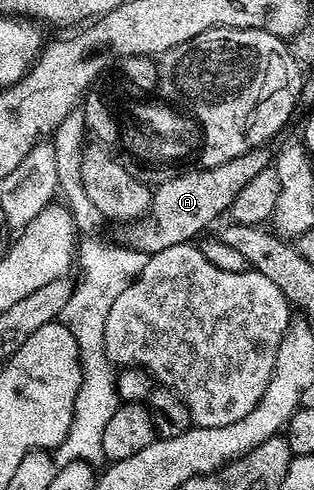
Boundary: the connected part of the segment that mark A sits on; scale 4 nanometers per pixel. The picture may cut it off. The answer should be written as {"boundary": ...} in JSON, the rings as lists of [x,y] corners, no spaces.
{"boundary":[[[257,147],[221,165],[195,167],[191,171],[169,178],[152,190],[150,215],[128,222],[124,226],[125,235],[121,238],[122,242],[133,250],[150,255],[169,249],[172,245],[194,240],[194,236],[200,236],[205,231],[203,229],[224,210],[226,212],[232,208],[235,197],[244,185],[271,165],[271,153],[269,157],[268,151],[268,148]]]}

